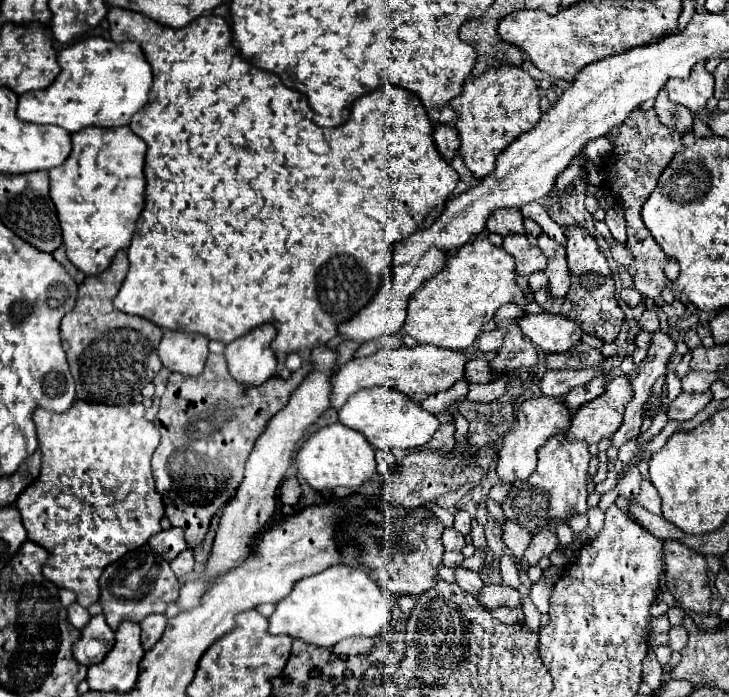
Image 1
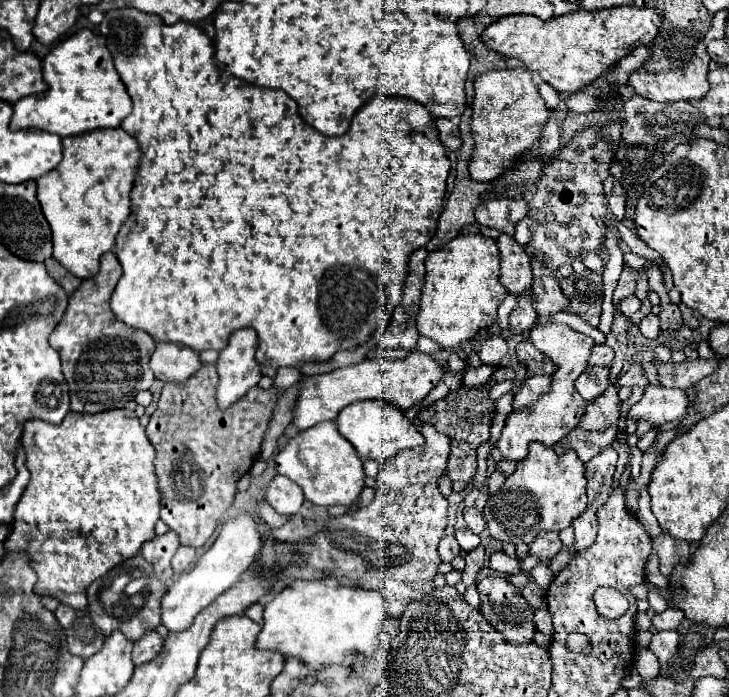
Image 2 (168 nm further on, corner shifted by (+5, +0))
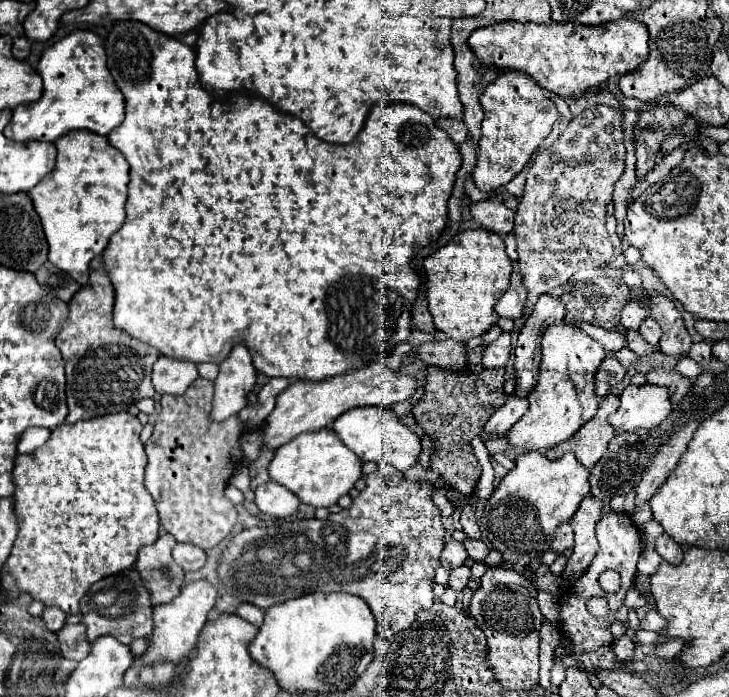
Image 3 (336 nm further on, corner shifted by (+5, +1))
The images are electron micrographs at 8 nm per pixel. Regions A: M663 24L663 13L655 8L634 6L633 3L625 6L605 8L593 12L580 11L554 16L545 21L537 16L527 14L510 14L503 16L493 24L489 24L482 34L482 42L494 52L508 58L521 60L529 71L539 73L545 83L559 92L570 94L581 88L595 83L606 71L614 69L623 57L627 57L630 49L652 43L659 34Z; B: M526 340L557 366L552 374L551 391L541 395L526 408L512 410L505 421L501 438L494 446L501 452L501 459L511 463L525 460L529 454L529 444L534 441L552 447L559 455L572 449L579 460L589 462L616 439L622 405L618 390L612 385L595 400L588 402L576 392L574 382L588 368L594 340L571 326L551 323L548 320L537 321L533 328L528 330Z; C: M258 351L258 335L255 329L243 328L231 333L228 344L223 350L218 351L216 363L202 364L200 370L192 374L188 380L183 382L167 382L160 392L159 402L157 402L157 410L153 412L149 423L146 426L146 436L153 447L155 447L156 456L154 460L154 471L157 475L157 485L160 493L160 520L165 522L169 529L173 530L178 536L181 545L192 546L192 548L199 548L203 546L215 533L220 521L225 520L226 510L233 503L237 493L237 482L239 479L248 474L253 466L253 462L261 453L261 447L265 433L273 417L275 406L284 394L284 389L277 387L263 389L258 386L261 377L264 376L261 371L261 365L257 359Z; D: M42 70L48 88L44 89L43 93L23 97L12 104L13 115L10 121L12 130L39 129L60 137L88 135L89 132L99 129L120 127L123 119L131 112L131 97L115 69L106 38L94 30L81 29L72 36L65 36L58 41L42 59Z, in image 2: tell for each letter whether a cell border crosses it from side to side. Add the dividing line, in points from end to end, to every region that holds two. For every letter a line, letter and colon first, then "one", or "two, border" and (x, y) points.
A: one
B: two, border (587, 402), (578, 423), (552, 447)
C: two, border (216, 363), (215, 398), (220, 407), (225, 408), (257, 385)
D: one

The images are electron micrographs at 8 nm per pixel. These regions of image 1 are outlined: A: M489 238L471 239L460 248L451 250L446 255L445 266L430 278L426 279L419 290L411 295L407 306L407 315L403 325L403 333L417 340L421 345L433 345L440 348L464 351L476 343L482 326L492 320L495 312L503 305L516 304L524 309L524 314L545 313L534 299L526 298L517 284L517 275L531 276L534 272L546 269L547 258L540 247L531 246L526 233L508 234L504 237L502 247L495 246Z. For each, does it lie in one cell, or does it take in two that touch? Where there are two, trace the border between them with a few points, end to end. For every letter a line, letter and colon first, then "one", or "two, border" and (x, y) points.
A: two, border (503, 246), (513, 259), (516, 275)

